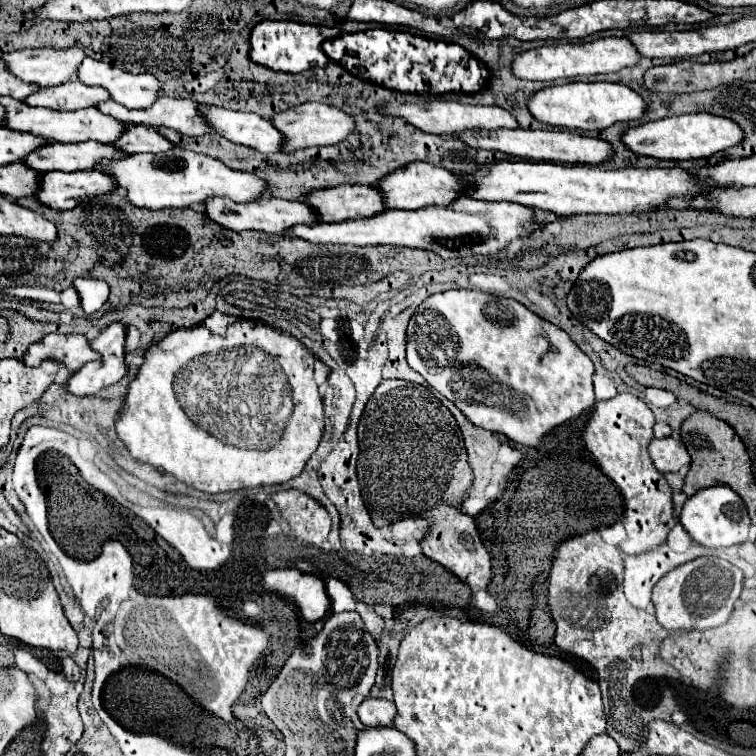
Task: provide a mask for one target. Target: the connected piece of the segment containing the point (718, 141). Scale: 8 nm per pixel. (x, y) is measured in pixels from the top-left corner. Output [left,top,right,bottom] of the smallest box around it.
[622,113,746,159]

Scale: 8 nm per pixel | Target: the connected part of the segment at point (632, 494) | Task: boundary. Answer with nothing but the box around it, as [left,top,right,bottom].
[582,393,676,553]

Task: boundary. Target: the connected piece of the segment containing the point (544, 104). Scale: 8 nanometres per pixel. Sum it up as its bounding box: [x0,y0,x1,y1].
[528,83,648,131]

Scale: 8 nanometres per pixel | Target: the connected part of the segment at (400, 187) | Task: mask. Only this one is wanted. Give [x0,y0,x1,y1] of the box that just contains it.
[376,161,468,209]

